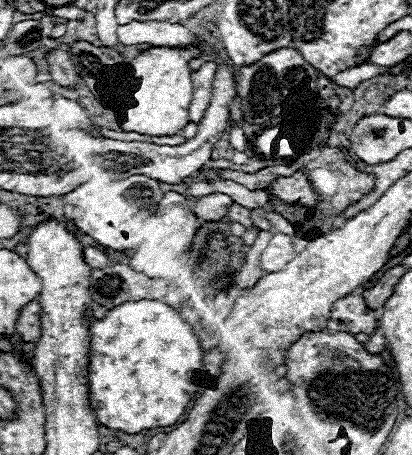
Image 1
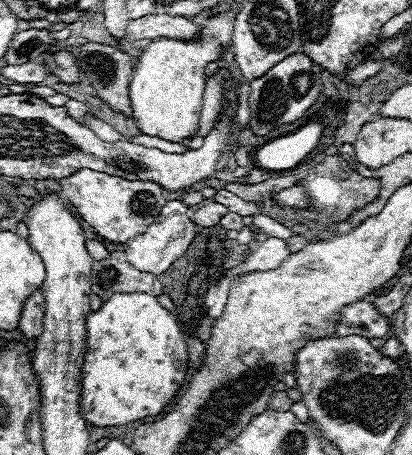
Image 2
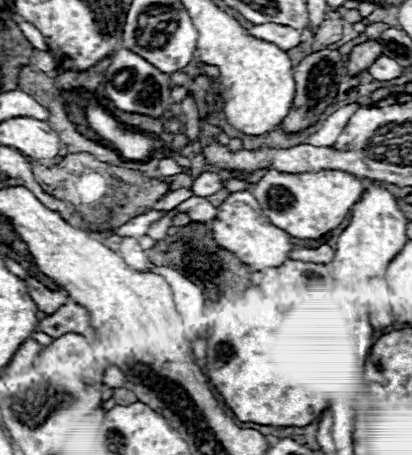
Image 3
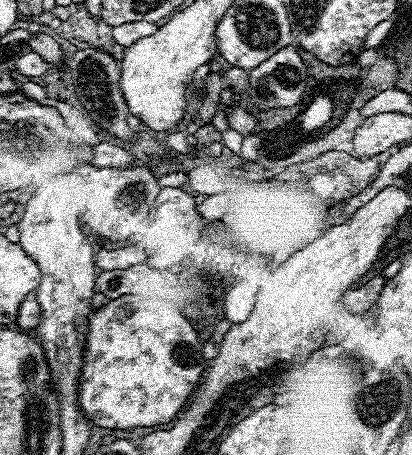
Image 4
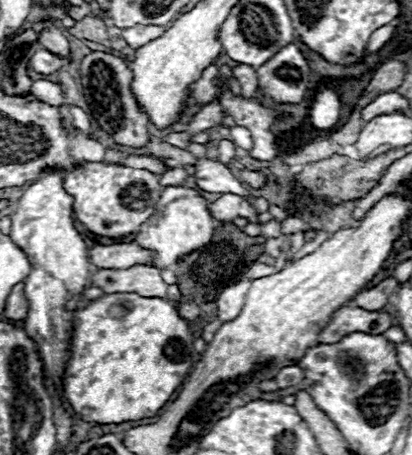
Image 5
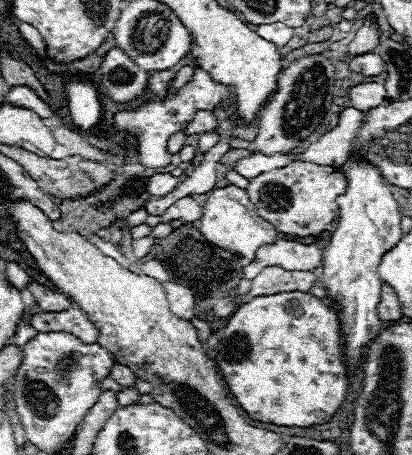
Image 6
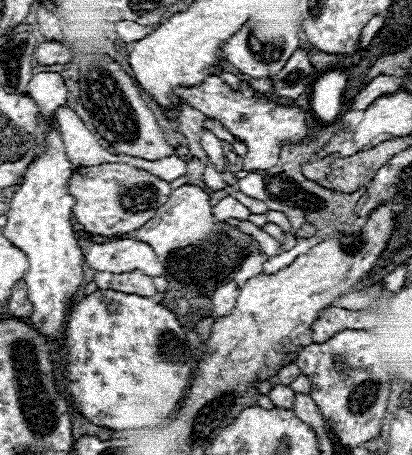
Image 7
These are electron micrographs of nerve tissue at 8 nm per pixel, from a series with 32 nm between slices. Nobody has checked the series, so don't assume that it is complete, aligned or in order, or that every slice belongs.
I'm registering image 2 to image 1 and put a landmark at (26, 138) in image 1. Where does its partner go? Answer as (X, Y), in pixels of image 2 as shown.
(21, 126)

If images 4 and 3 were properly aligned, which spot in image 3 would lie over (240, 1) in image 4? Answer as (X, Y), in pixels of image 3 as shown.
(173, 2)

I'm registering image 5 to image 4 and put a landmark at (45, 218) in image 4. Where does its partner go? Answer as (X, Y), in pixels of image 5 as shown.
(39, 214)

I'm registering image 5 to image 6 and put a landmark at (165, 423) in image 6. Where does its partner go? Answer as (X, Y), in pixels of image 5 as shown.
(241, 421)

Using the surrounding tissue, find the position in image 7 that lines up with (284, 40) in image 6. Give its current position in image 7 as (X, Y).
(123, 38)

